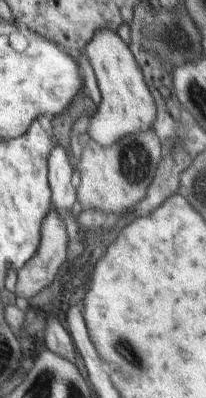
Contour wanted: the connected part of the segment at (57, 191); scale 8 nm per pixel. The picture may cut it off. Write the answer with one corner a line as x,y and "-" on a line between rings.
56,144
50,153
50,188
51,207
59,215
63,211
69,211
76,201
76,189
71,185
72,169
67,161
67,155
63,148

